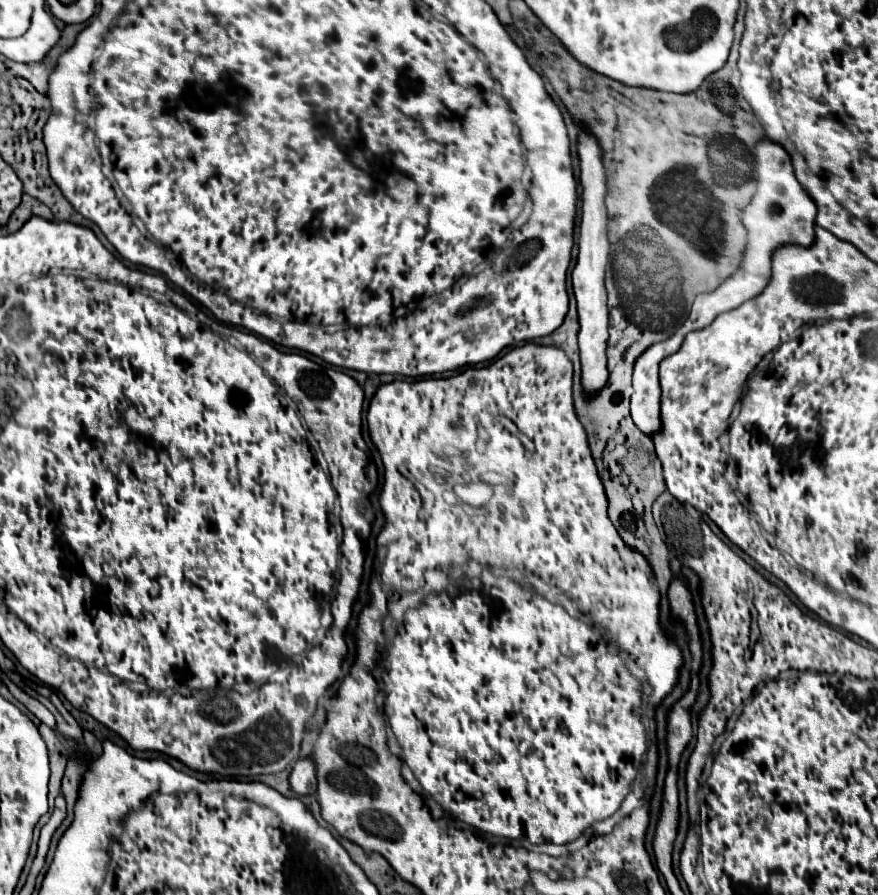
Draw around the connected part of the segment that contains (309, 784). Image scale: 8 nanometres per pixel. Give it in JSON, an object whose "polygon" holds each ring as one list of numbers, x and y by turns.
{"polygon":[[308,756,308,758,300,758,294,764,294,770,290,774,290,786,296,794,306,796,306,794,314,794,316,792,316,762]]}

